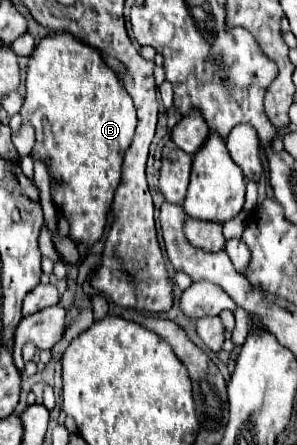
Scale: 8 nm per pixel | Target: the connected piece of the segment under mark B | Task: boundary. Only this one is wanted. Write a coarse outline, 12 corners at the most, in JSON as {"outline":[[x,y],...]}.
{"outline":[[95,48],[29,56],[29,156],[75,244],[99,242],[137,124]]}

